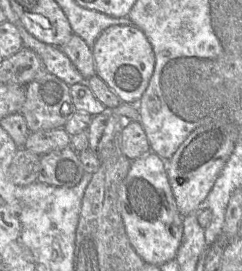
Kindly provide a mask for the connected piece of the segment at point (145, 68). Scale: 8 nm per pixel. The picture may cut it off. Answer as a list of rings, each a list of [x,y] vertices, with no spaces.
[[[112,25],[100,34],[92,51],[96,75],[117,94],[121,103],[137,105],[155,68],[155,54],[145,33],[135,25]]]

